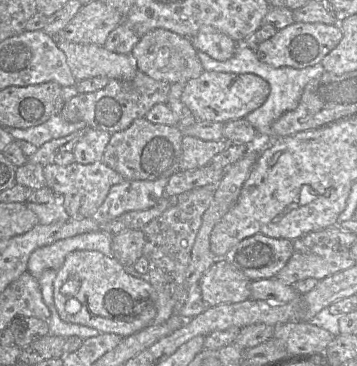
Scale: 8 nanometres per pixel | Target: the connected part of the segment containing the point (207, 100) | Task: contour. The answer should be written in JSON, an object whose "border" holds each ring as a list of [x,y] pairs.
{"border":[[[204,70],[202,74],[188,80],[181,94],[181,102],[191,111],[197,121],[227,123],[245,118],[260,107],[270,92],[269,84],[255,74],[235,74]]]}

